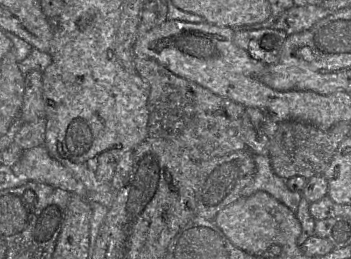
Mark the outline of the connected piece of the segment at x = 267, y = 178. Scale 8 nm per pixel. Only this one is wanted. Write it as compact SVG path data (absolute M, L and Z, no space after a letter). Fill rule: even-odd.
M255 154L254 160L256 164L254 179L242 190L241 197L264 191L296 213L302 193L291 191L287 187L286 180L275 174L268 155Z

